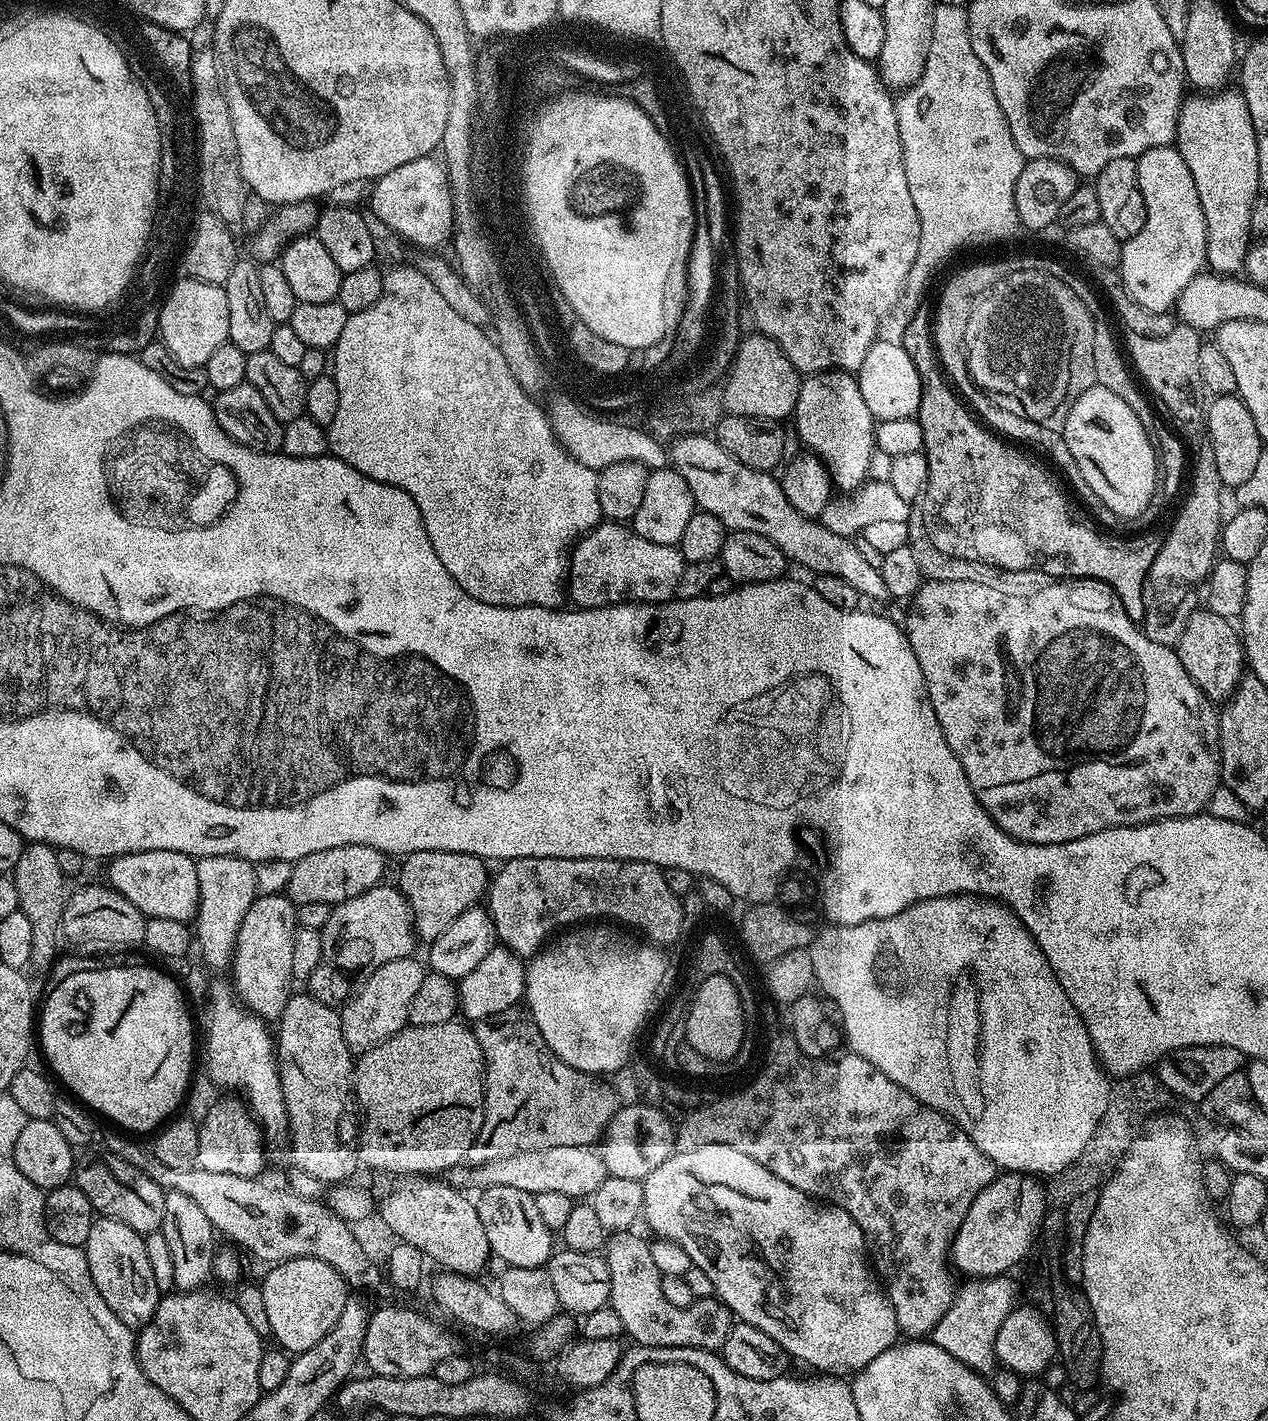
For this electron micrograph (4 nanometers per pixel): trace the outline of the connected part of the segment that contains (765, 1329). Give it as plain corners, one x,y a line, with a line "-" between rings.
707,1143
706,1146
700,1146
696,1150
684,1152
679,1150
675,1151
666,1162
662,1162
662,1166
658,1166
658,1170
654,1170
654,1174
647,1176
642,1183
644,1186
644,1208
642,1216
644,1220
648,1219
649,1226
656,1231
655,1235
667,1240
679,1240
680,1243
684,1245
686,1254
690,1254
693,1265
702,1269
702,1271
710,1278
710,1282
714,1282
716,1296
724,1301
724,1304
728,1307
728,1310
732,1313
733,1317
735,1317
737,1321
754,1326
758,1330
762,1330
762,1334
770,1334
770,1338
774,1338
774,1342
778,1342
778,1346
782,1346
782,1350
786,1350
793,1361
801,1360
802,1363
809,1364
810,1367
816,1368
812,1370
819,1370
824,1374
855,1374
859,1372
860,1369
866,1367
870,1362
874,1362
874,1358
878,1358
878,1354
882,1354
885,1350
892,1347
893,1344
897,1343
898,1329
896,1326
896,1315
892,1309
892,1304
888,1301
881,1281
877,1279
874,1275
873,1269
870,1267
870,1249
864,1242
862,1230
858,1226
858,1222
854,1222
854,1218
850,1218
850,1214
846,1214
846,1210
836,1212
836,1209
838,1209
839,1206
833,1203
831,1203
832,1212
816,1212
816,1208
808,1208
808,1196
804,1191
798,1190
797,1187
790,1186
788,1182
783,1182
782,1178
778,1178
776,1174
771,1173
770,1170
766,1169
766,1166
762,1166
760,1162
754,1161
754,1158
750,1158
748,1154
742,1154
742,1152
736,1150
734,1146
727,1146
726,1143

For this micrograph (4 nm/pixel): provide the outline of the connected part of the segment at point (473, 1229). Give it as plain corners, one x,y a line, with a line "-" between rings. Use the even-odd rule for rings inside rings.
421,1174
415,1178
405,1179
384,1200
384,1205
379,1205
378,1216
384,1219
384,1224
396,1235
397,1241
418,1246
422,1254
429,1261
432,1260
441,1269
448,1269
460,1275
479,1277
484,1267
490,1261
488,1243
486,1242
486,1230
482,1230
482,1218
478,1218
478,1210
475,1203
467,1200
465,1193
458,1188
451,1188
447,1182
440,1178
429,1178

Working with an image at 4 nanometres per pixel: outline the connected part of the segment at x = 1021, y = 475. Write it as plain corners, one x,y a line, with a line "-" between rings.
920,307
903,325
902,337
906,354
910,354
910,362
914,362
920,375
918,419
924,439
923,454
928,463
928,487
922,497
922,517
930,542
943,556
954,560
969,560
992,568
1005,568
1008,572
1028,572
1033,568
1036,572
1045,572
1048,578
1100,580
1110,586
1114,594
1118,594
1129,618
1143,621
1146,603
1144,583
1148,576
1153,575
1152,567
1154,558
1158,558
1161,537
1132,536
1129,540
1119,540
1116,534
1095,532
1090,525
1072,520
1063,494
1048,481
1047,474
1034,461
1027,460
1016,449
1019,447
989,431
954,391
938,363
932,338
933,319
933,313
929,309
927,312
927,307

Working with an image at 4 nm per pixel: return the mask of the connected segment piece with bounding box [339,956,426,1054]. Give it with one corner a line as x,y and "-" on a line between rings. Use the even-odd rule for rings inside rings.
412,956
386,962
378,966
378,970
374,970
374,974
370,974
370,978
344,1001
339,1009
342,1038
346,1038
346,1046
353,1054
368,1052
408,1027
410,1002
414,1002
414,994
418,986
422,986
422,978
426,974
425,965
421,961
420,964

